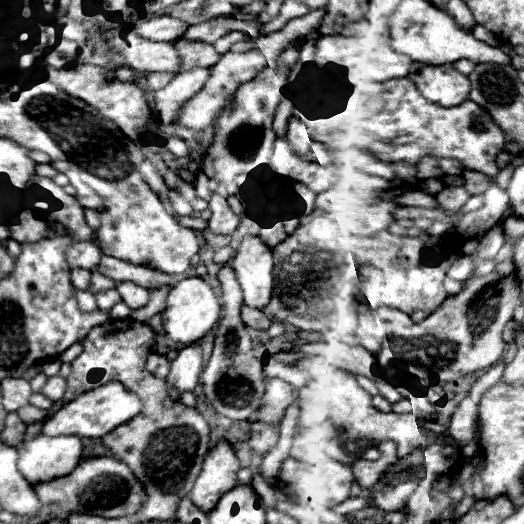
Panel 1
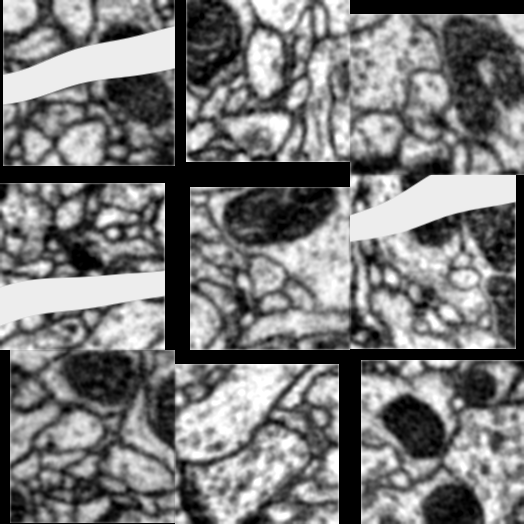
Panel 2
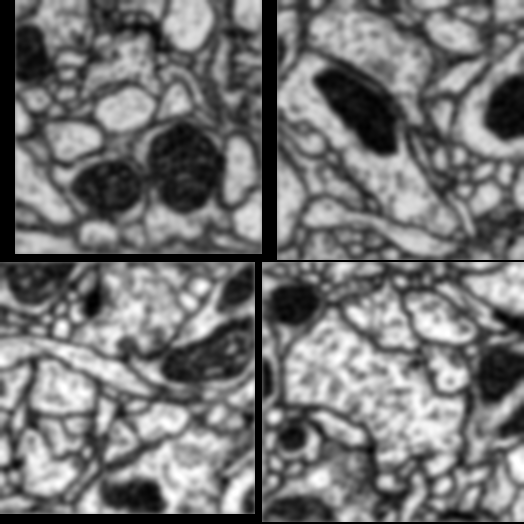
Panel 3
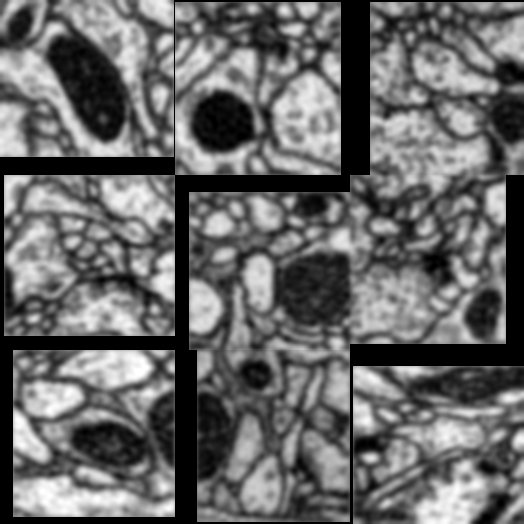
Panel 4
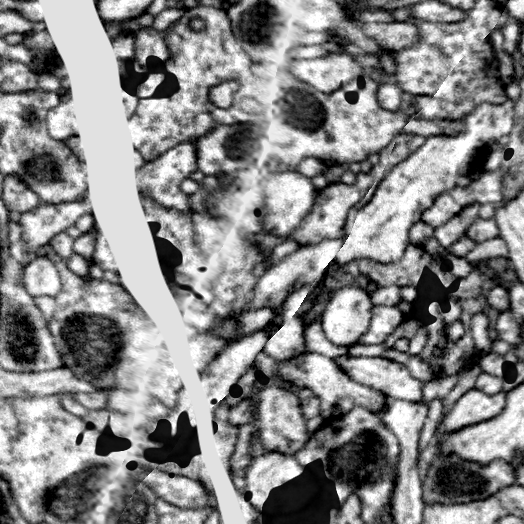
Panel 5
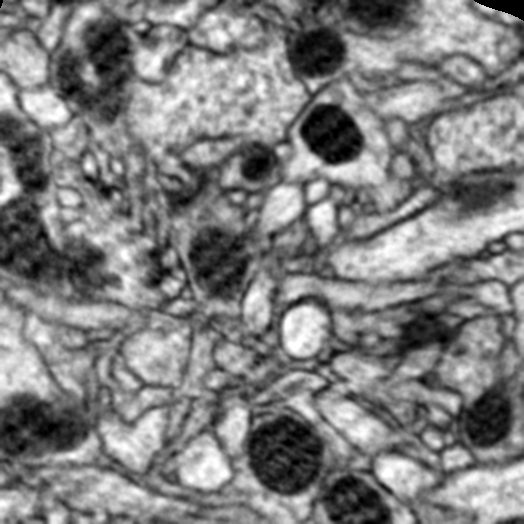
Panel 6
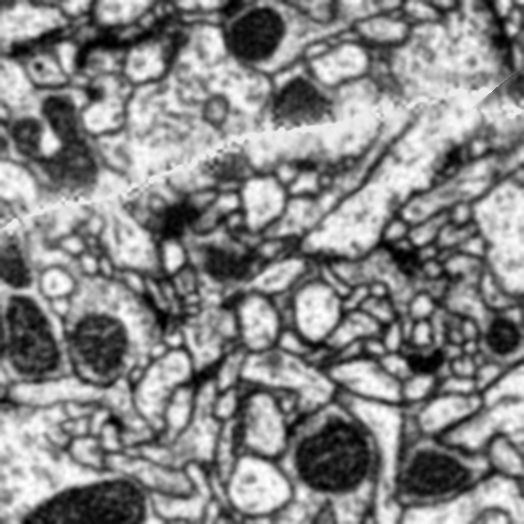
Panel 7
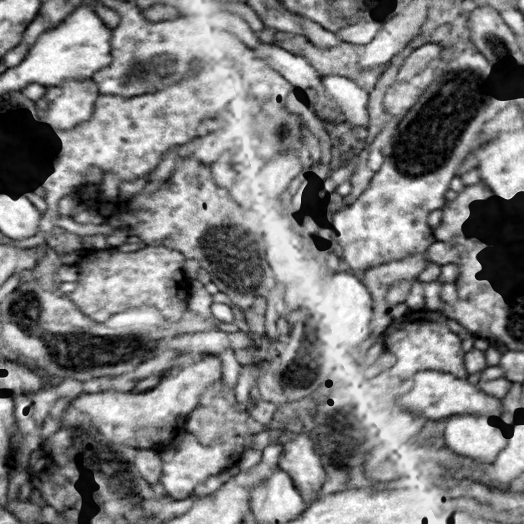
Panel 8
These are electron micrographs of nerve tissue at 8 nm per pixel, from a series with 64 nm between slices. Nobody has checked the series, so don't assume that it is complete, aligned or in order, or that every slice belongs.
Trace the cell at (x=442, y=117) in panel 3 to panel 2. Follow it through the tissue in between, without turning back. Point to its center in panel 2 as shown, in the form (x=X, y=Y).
(x=320, y=417)

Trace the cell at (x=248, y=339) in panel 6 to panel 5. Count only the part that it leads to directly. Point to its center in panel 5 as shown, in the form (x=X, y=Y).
(x=314, y=344)

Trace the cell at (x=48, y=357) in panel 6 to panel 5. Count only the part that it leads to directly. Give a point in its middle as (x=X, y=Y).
(x=68, y=403)

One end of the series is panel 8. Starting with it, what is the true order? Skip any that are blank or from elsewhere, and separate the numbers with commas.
8, 1, 4, 3, 6, 2, 7, 5

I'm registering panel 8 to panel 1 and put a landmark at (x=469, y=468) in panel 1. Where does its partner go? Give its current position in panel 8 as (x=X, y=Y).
(x=21, y=481)

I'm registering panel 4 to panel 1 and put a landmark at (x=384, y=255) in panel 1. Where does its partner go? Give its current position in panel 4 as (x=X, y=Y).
(x=372, y=284)

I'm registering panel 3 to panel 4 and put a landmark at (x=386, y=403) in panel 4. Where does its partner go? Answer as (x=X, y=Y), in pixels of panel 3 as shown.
(x=109, y=389)

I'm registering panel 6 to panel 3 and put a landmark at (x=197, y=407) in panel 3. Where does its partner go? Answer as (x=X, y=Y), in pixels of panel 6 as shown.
(x=19, y=307)

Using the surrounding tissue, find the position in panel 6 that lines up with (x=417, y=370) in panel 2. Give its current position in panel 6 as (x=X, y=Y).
(x=311, y=185)

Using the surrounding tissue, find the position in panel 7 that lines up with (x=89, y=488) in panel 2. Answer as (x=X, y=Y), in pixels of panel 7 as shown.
(x=423, y=362)

